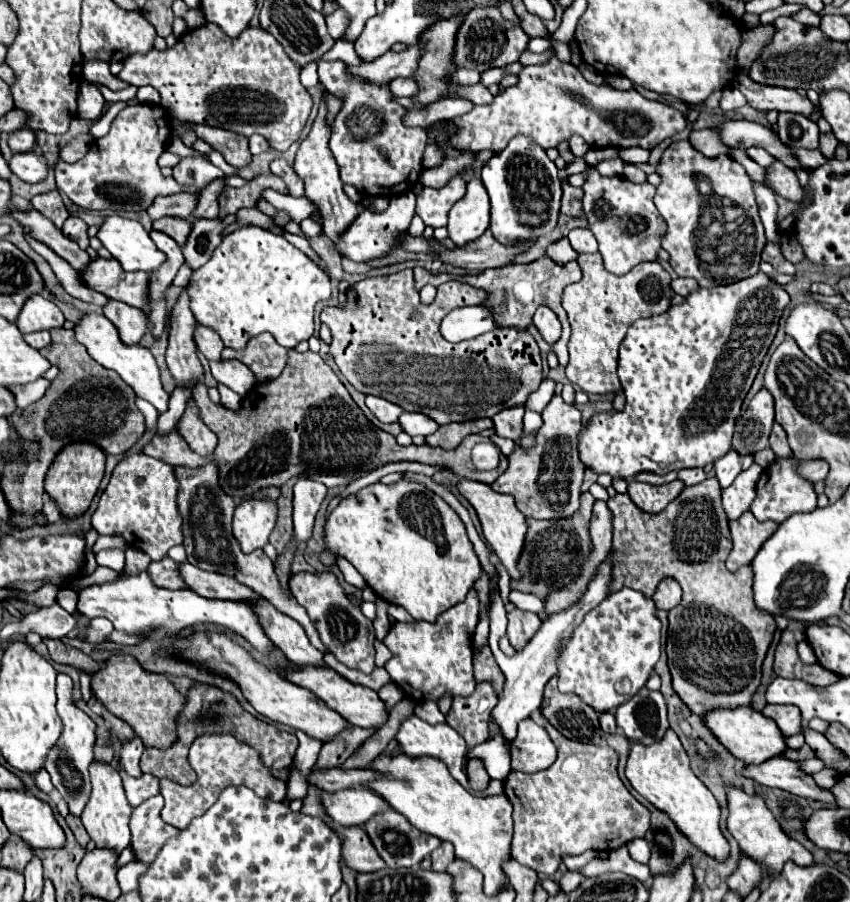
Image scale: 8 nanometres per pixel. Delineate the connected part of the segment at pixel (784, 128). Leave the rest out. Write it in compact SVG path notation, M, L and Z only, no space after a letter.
M782 112L778 118L778 136L786 146L794 148L818 148L818 126L802 114Z

